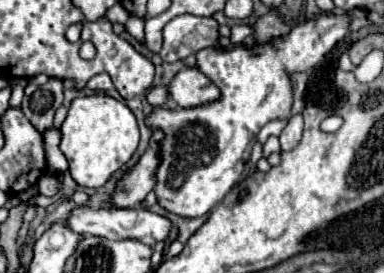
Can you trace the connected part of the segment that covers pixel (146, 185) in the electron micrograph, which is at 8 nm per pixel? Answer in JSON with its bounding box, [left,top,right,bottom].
[111,130,163,208]

